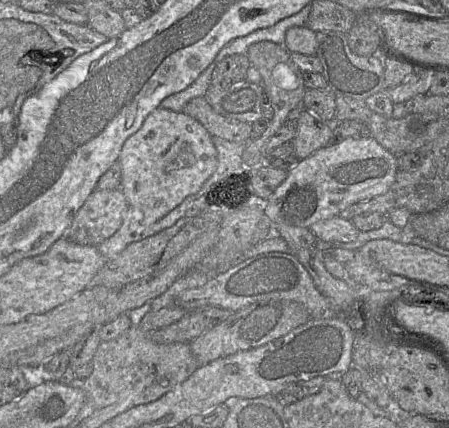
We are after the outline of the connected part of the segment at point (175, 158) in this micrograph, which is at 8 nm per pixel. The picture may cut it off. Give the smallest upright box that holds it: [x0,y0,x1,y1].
[119,108,217,225]

